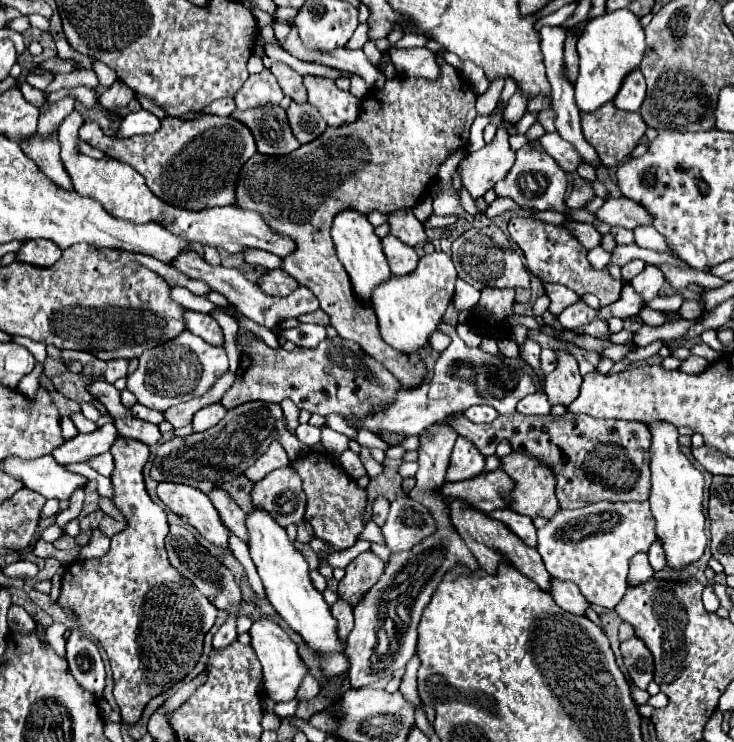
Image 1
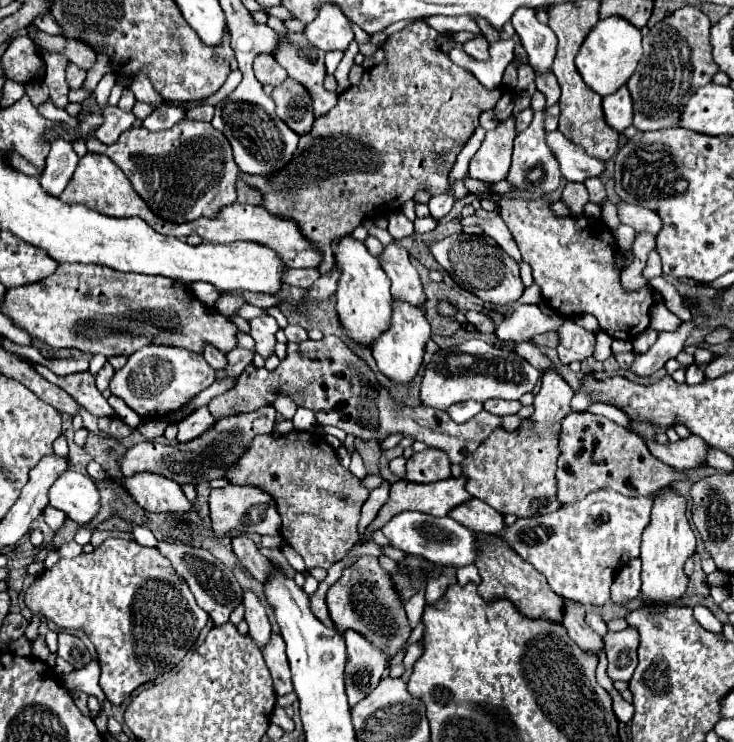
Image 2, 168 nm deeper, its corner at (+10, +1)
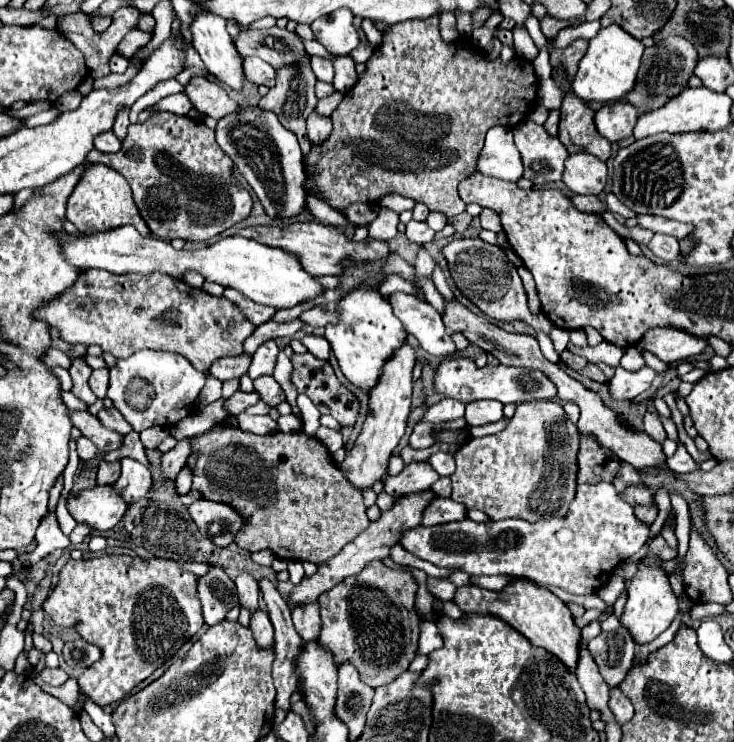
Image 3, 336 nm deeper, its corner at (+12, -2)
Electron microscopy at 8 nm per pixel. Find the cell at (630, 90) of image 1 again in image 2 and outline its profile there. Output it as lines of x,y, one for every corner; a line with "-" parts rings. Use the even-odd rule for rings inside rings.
620,86
614,94
606,96
602,102
606,122
618,130
624,132
632,124
632,98
626,86

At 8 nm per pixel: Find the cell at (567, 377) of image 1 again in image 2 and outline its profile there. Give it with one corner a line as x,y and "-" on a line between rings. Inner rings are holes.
548,370
542,376
542,384
540,390
534,398
534,408
536,412
530,416
530,420
534,422
534,428
528,426
520,426
514,432
506,432
504,428
494,430
494,434
490,434
490,438
486,442
482,442
482,446
470,454
470,458
466,458
464,466
464,476
468,478
468,490
474,498
484,500
486,504
490,504
494,510
498,510
500,514
514,514
520,518
530,518
530,516
540,516
540,514
548,514
558,510
562,504
556,500
556,458
558,458
558,422
570,412
570,400
574,396
572,386
564,380
564,376
556,374
554,370

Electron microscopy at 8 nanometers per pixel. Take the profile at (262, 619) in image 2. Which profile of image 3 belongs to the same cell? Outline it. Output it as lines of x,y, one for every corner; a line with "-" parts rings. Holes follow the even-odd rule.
240,573
236,579
236,591
240,597
240,603
246,605
252,613
258,609
258,581
250,573

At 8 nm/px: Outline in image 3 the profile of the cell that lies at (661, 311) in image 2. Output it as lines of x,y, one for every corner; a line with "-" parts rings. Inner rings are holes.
654,327
654,329
648,329
648,333
644,333
644,337
636,343
636,349
640,353
650,351
664,363
674,363
702,353
706,345
708,345
706,341
700,341
690,333
682,333
680,329

